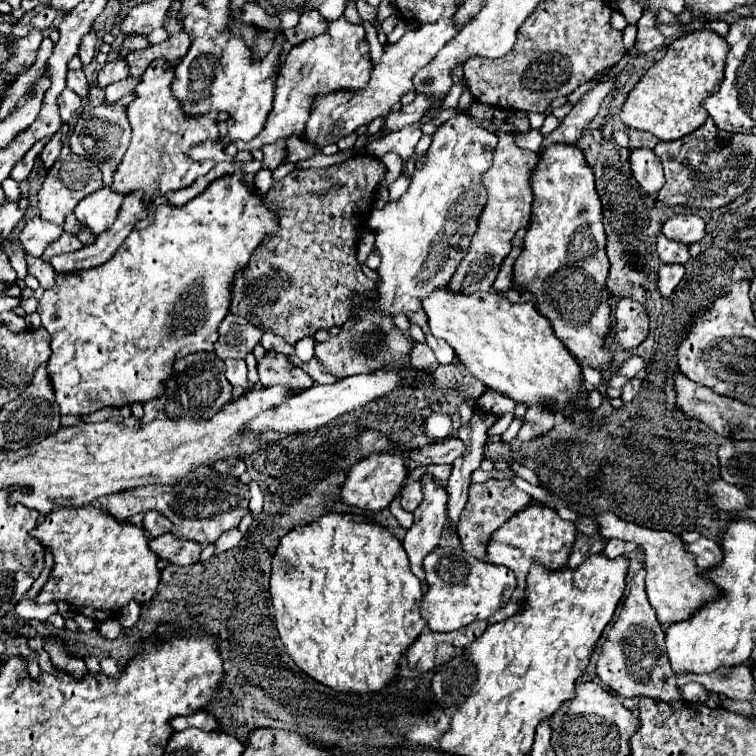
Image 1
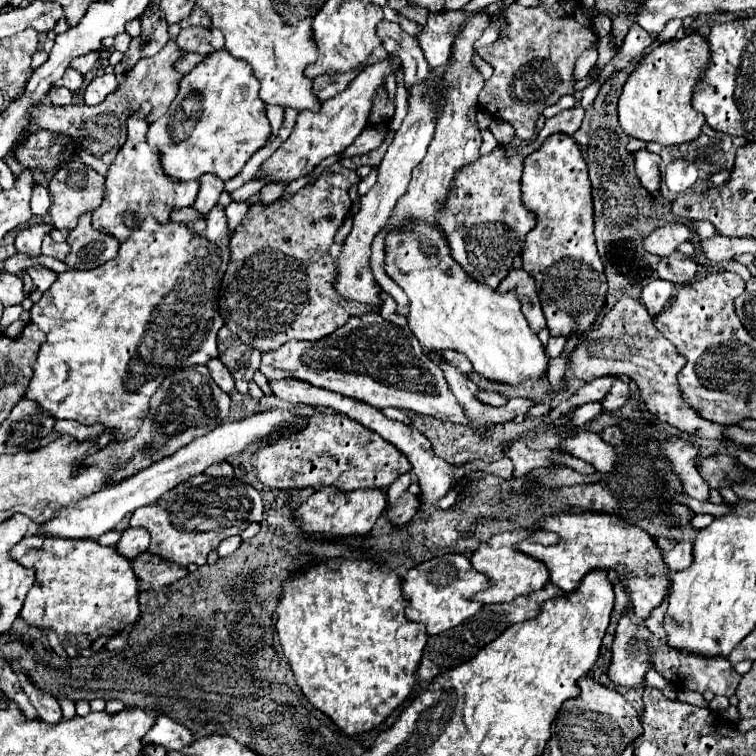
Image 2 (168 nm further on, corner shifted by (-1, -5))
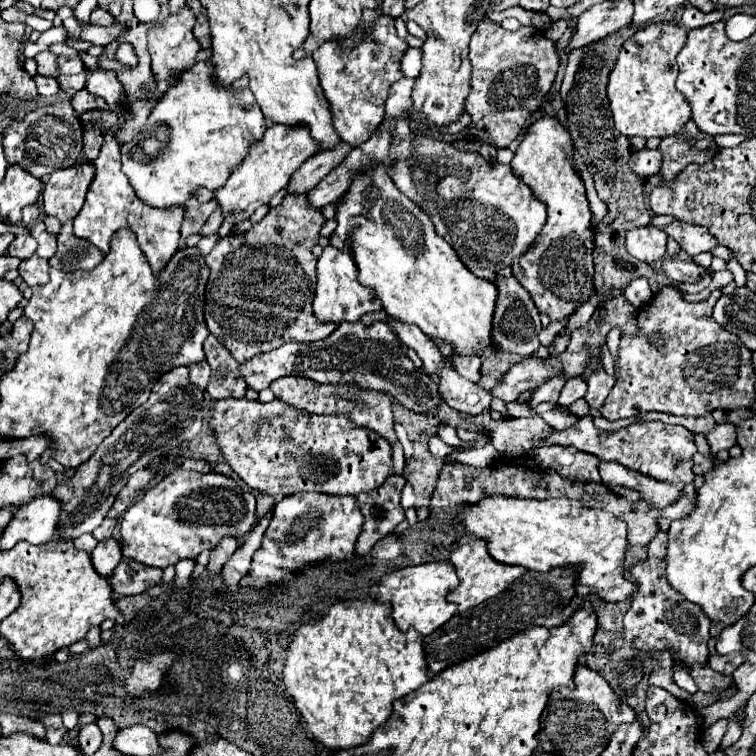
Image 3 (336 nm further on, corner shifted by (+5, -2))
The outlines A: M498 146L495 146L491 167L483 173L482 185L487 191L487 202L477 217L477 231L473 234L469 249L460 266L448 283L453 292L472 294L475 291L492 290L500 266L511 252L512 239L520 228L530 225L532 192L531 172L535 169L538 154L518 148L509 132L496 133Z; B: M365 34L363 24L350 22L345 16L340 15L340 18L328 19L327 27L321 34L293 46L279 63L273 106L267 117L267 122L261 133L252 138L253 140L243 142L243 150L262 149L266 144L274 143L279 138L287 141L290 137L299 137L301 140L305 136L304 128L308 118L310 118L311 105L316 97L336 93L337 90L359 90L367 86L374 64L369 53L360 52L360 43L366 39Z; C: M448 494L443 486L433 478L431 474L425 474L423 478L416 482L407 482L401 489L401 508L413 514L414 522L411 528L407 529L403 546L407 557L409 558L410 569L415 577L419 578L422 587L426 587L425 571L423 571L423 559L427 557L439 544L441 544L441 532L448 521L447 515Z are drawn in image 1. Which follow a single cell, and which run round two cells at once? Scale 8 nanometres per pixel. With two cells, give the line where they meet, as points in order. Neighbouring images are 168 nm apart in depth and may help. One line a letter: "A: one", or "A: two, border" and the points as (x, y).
A: one
B: one
C: two, border (417, 481), (421, 486), (422, 499), (412, 513)

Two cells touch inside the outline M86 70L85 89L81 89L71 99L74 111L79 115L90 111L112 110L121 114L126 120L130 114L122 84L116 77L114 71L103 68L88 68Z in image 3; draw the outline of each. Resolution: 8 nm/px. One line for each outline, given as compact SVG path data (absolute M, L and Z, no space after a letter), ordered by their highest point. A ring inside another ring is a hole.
M88 68L86 70L85 89L97 98L103 98L109 110L121 114L126 120L130 119L130 114L122 84L116 77L114 71L103 68Z
M81 89L71 99L74 111L79 115L88 113L90 111L104 111L108 109L106 101L103 98L97 98L90 94L87 89Z

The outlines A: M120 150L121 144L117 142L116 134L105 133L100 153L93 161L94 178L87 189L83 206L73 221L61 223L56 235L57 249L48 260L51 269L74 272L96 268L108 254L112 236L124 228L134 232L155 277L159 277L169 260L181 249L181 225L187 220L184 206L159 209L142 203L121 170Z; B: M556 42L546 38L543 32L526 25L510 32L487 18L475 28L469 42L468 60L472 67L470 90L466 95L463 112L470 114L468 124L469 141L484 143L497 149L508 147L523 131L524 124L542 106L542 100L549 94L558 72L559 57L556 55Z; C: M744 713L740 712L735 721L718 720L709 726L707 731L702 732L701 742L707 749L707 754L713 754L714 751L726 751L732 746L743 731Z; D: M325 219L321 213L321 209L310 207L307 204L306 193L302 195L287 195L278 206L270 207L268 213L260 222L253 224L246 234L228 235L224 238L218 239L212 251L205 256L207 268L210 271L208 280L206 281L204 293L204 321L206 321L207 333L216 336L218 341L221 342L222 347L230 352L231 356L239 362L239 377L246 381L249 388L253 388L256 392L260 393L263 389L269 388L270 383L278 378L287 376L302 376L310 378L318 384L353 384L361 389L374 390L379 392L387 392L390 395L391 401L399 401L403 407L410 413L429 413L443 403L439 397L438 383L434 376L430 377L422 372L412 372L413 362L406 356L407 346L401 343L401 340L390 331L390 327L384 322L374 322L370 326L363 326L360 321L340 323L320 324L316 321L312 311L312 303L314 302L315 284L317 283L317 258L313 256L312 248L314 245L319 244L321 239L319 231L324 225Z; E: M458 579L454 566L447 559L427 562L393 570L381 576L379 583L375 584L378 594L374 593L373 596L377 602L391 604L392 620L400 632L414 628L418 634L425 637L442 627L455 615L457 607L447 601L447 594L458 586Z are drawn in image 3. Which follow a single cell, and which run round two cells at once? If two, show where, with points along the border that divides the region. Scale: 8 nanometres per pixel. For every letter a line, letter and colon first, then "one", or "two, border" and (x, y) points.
A: two, border (73, 221), (71, 231), (77, 237), (89, 242), (103, 255)
B: one
C: two, border (728, 721), (725, 734), (717, 750)
D: two, border (337, 325), (323, 339), (312, 342), (286, 342), (272, 350), (254, 355), (241, 364)
E: one

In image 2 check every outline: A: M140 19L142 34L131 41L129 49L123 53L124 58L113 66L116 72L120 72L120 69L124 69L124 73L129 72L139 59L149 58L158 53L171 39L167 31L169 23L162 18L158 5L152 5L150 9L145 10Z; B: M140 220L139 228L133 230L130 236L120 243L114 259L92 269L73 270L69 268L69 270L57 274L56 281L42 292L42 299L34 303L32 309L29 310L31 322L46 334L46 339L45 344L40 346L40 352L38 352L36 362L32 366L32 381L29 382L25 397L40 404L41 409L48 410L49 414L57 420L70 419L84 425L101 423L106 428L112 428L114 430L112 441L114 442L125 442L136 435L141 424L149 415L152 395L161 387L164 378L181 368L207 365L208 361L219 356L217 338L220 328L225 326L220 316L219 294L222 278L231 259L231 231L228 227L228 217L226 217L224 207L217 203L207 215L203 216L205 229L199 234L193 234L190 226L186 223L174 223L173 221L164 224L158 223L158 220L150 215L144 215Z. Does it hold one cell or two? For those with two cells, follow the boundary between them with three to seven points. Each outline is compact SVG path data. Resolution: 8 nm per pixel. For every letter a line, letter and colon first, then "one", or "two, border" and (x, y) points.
A: one
B: one

